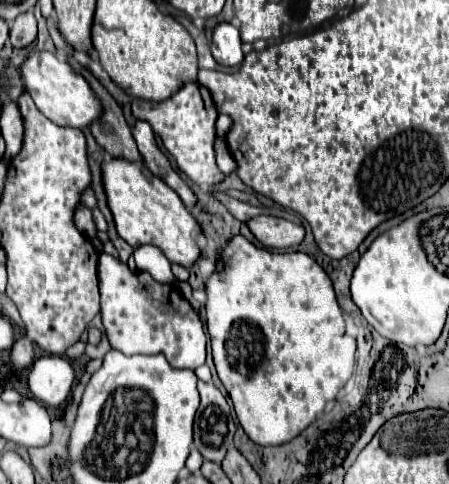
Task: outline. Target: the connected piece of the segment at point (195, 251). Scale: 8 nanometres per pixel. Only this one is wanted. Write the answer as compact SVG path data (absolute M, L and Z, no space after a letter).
M113 157L101 163L101 181L119 237L123 237L131 247L155 245L171 263L183 267L195 263L201 251L191 237L191 231L199 229L199 225L161 177L153 175L141 161L133 163Z

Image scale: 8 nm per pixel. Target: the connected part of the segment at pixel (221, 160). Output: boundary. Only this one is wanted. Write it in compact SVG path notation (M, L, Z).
M221 139L215 141L215 151L217 151L217 165L221 167L221 171L225 175L229 175L235 169L235 159L229 155L229 151Z

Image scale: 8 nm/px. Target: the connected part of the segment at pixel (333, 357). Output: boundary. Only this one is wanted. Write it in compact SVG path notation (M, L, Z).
M235 235L227 247L233 251L231 257L219 257L215 271L211 273L211 277L207 279L205 291L207 291L207 303L205 303L205 315L207 315L207 331L211 337L211 349L213 349L213 359L215 359L215 367L217 367L217 375L221 379L221 383L225 385L231 401L233 401L233 409L237 413L237 419L243 427L243 431L247 433L247 437L263 447L269 445L281 445L281 443L289 443L291 439L295 439L301 431L305 431L305 427L309 427L325 409L325 403L335 399L339 389L349 381L349 377L353 375L353 365L355 365L355 339L351 339L345 333L345 319L343 313L337 305L337 296L333 291L331 279L327 277L327 273L315 263L313 257L293 251L293 253L271 253L263 247L253 245L251 241L247 241L243 235Z

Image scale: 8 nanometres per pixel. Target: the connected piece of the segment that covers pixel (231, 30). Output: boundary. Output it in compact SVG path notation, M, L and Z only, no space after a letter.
M219 23L213 29L213 39L211 39L211 53L213 59L219 65L239 65L243 61L243 51L241 51L241 35L239 29L235 29L231 23Z

